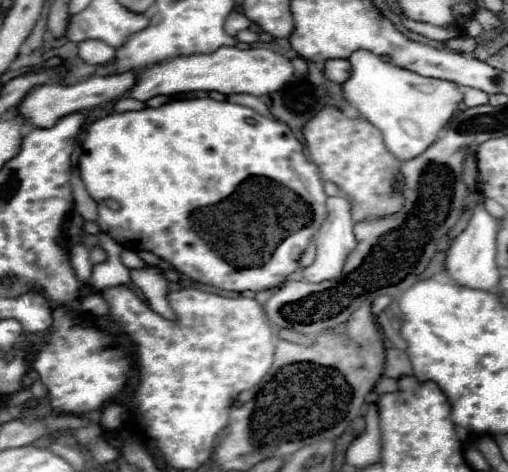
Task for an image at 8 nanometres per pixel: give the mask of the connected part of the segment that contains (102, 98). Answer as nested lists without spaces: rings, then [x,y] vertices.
[[[125,72],[125,74],[117,74],[117,76],[91,76],[85,82],[79,84],[71,84],[71,86],[61,86],[61,84],[43,84],[33,88],[23,100],[21,104],[17,104],[17,114],[31,126],[37,128],[51,128],[59,118],[79,112],[79,110],[91,110],[99,104],[111,102],[115,98],[119,98],[121,94],[127,94],[127,90],[135,84],[135,74],[133,72]]]

